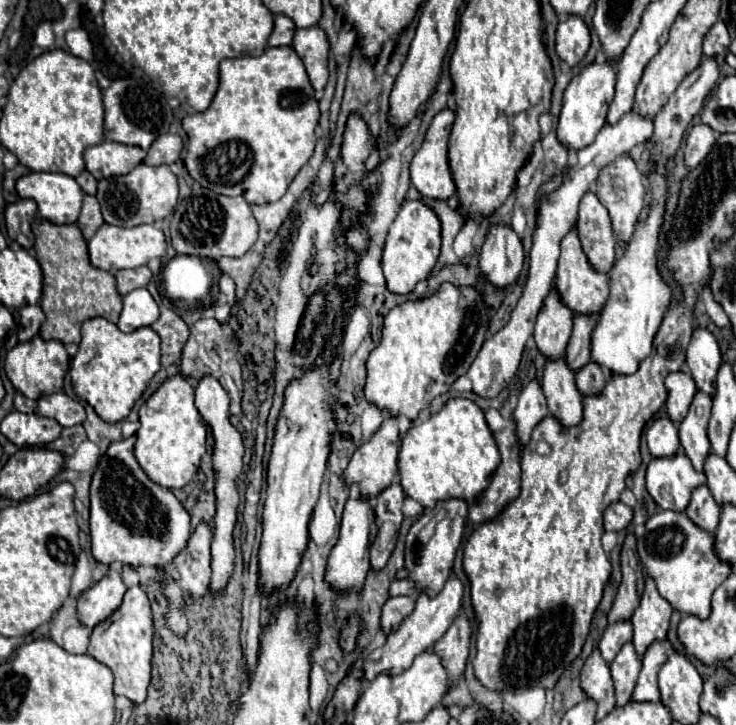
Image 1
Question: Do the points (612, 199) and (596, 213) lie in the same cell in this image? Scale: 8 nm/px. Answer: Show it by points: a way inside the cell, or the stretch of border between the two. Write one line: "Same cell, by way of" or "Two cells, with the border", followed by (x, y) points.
Two cells, with the border (592, 190), (597, 195), (597, 199), (609, 212), (613, 233), (618, 239), (619, 252)

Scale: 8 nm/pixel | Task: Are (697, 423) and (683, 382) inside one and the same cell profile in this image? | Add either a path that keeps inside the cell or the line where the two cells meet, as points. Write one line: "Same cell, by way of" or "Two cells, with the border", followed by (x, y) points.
Two cells, with the border (678, 424), (681, 424), (681, 421), (685, 419), (691, 406), (691, 401), (693, 401), (693, 397), (695, 397), (695, 393), (698, 390)

